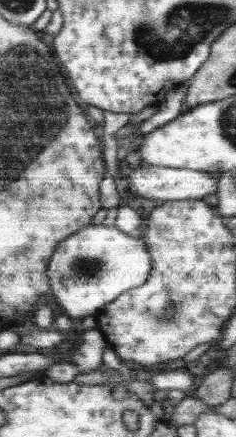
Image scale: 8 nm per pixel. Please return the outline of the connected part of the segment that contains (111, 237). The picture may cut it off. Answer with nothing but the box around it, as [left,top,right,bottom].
[49,225,150,318]

